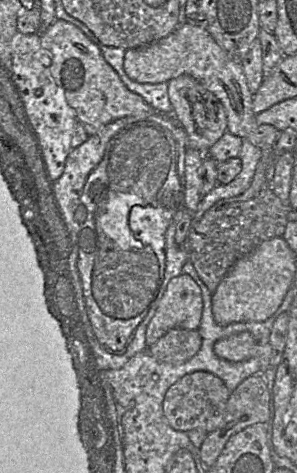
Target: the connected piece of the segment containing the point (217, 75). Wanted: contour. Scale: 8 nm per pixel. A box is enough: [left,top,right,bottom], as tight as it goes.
[124,22,280,148]

